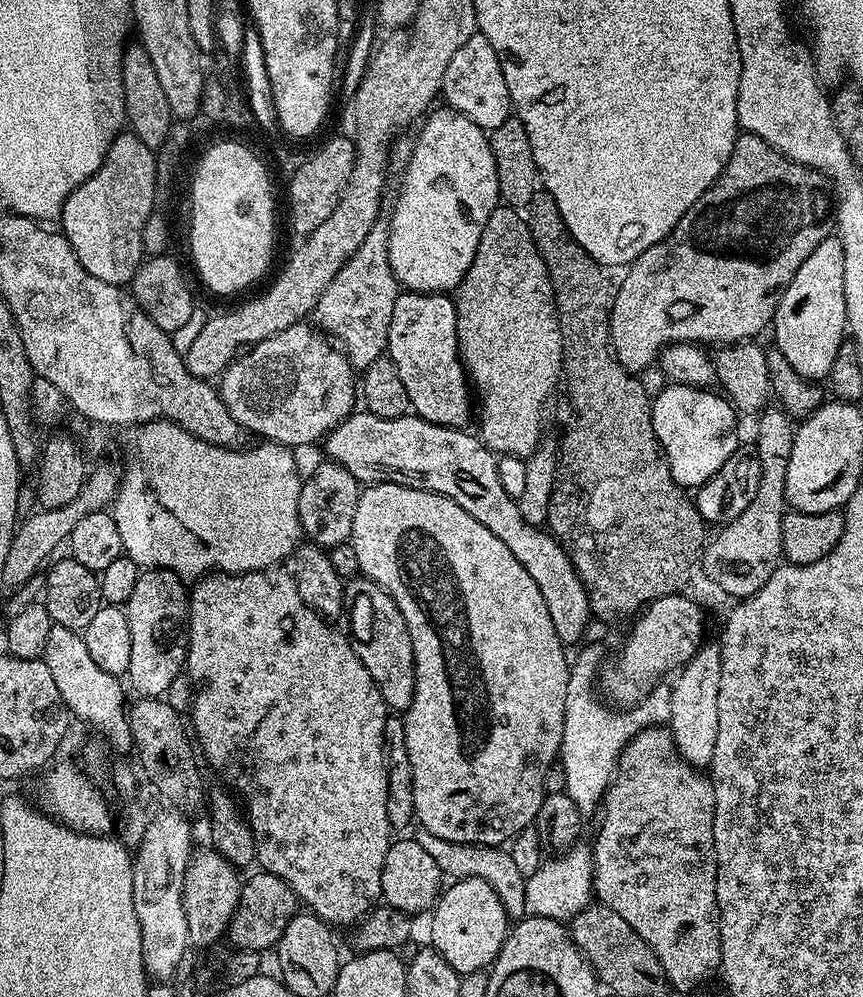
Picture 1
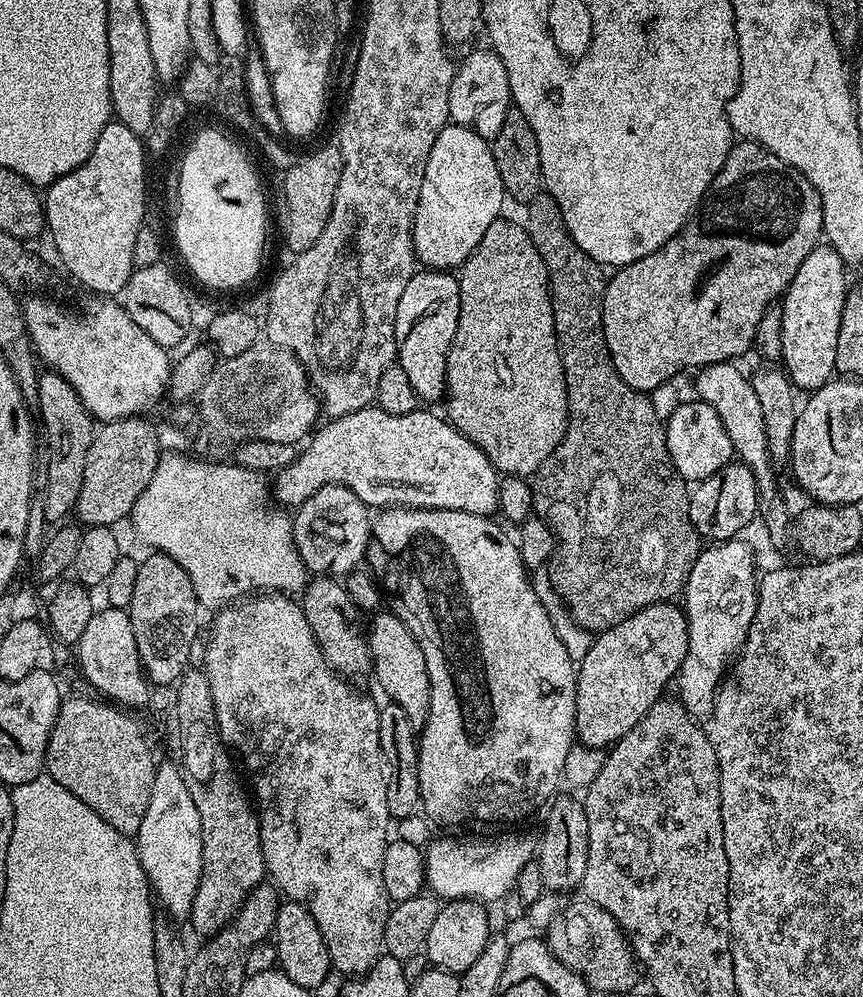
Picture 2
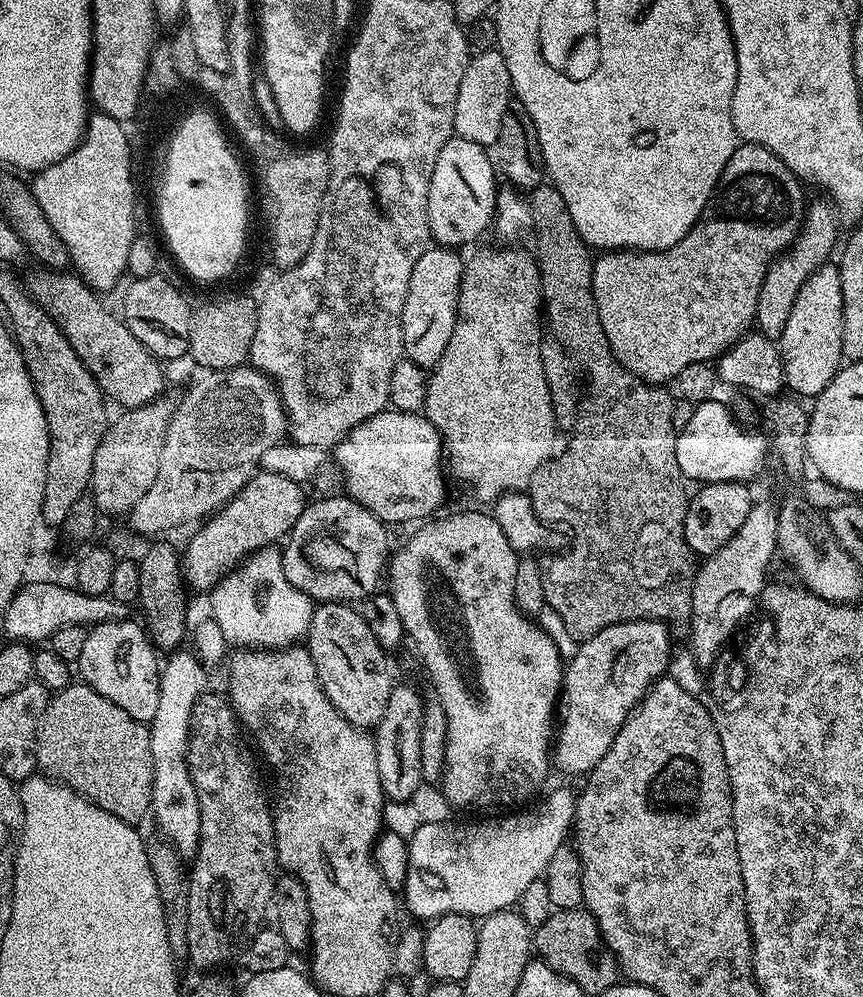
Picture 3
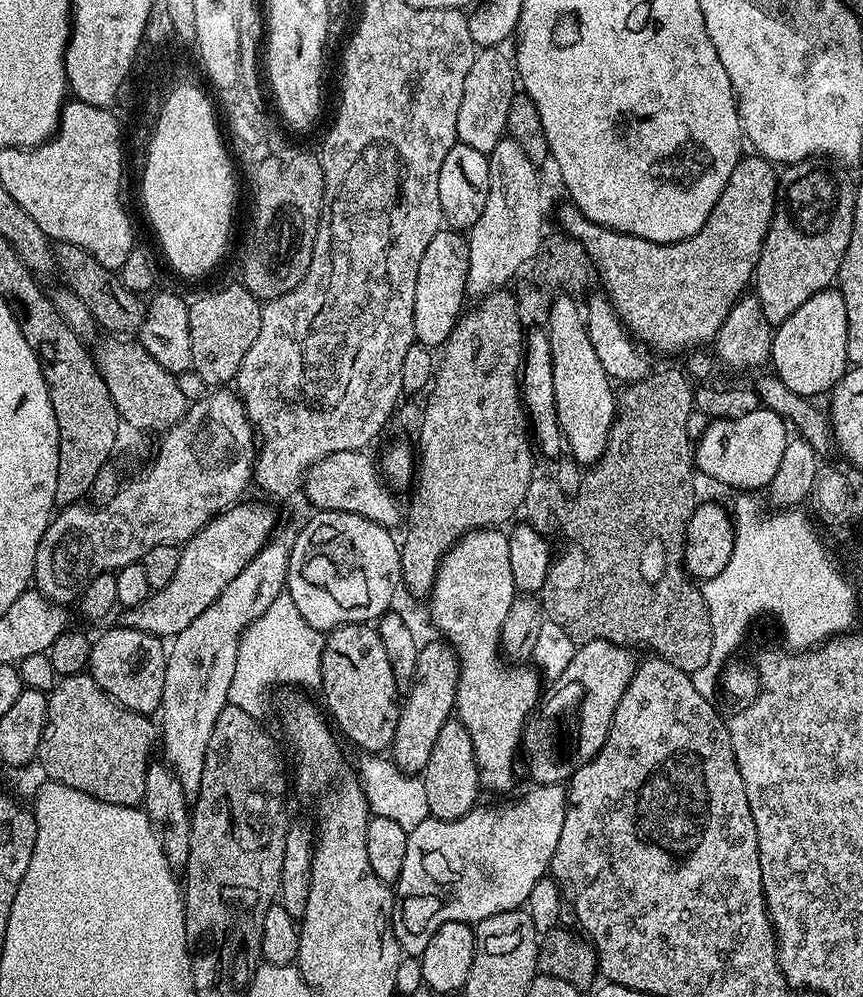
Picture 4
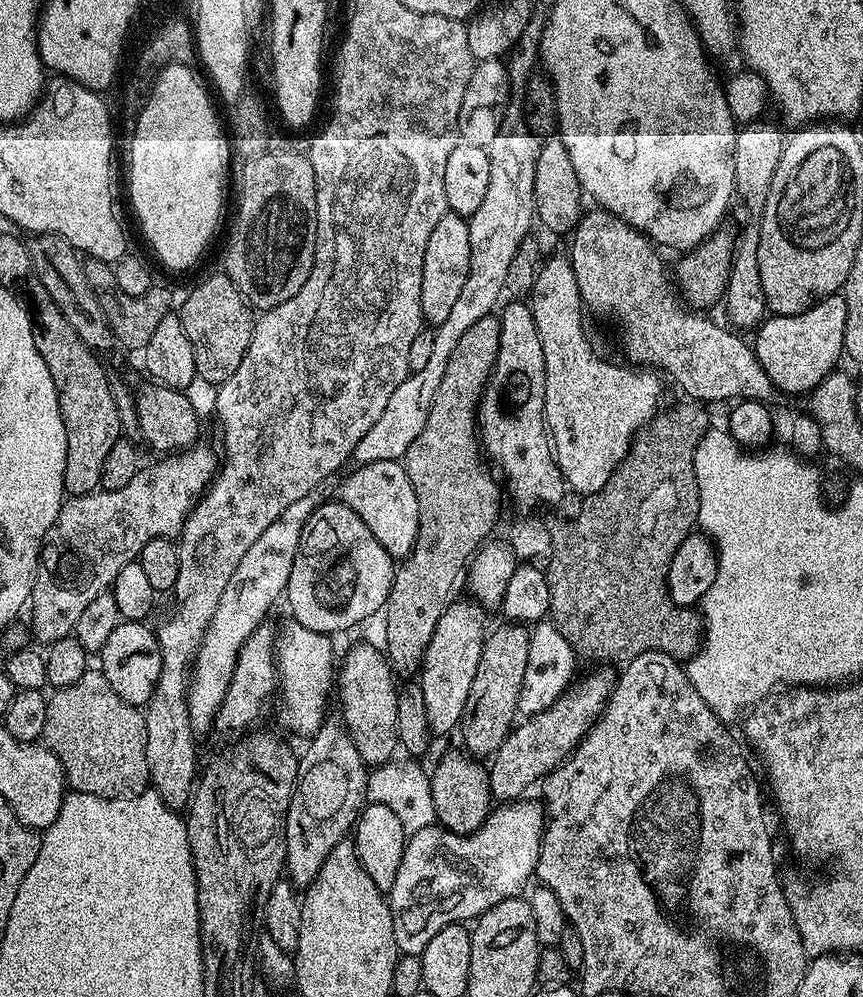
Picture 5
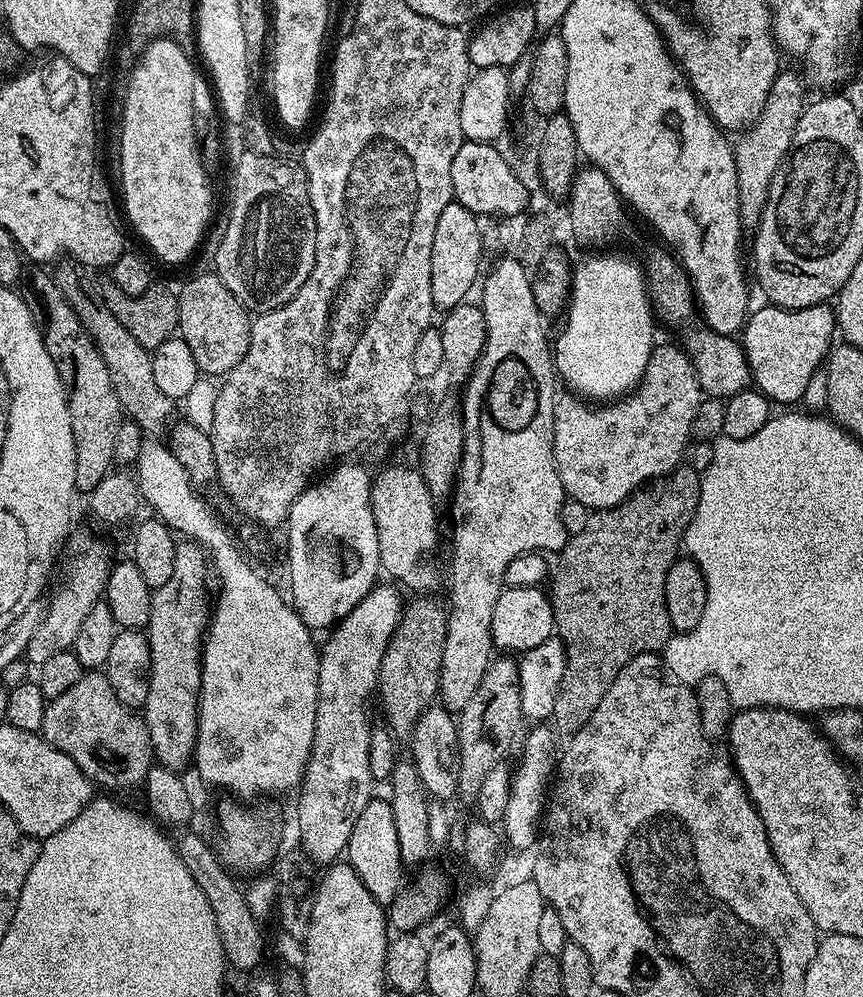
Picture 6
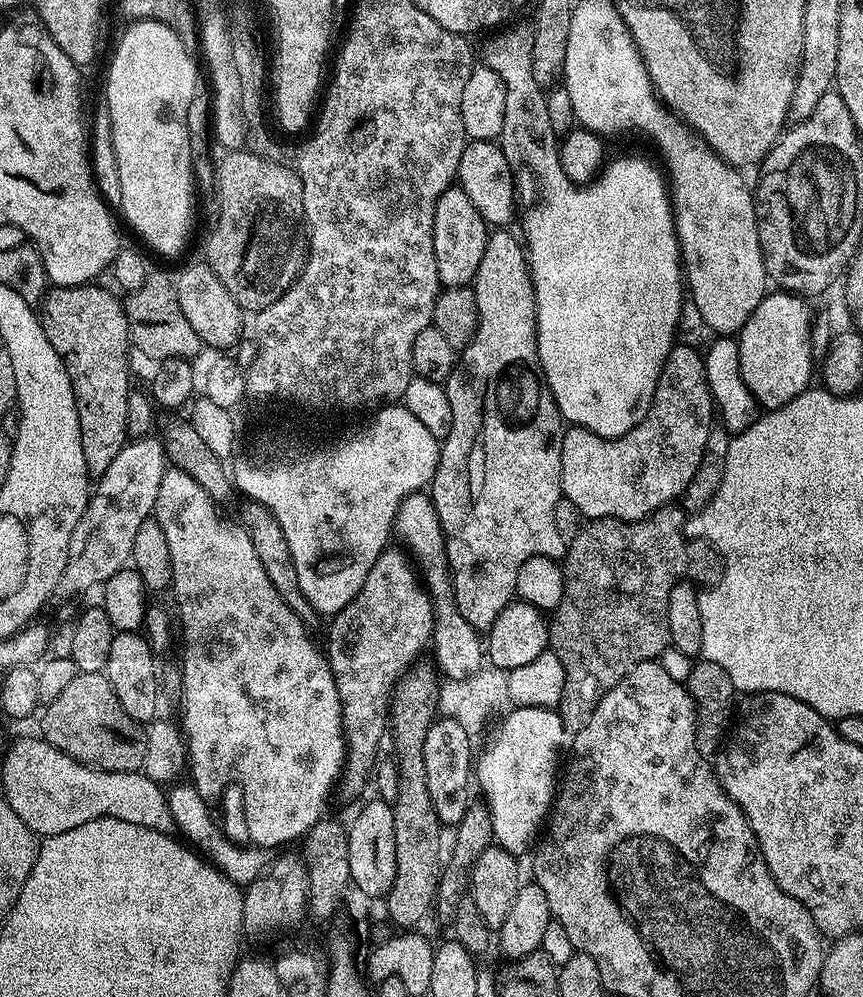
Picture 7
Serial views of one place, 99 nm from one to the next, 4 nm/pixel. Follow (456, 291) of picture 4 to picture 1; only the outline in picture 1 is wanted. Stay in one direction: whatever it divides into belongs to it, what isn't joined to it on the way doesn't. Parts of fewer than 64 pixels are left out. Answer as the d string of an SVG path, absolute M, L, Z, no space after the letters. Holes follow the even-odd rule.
M401 291L394 302L394 314L390 314L386 354L394 362L394 370L398 370L402 386L406 386L406 394L412 403L411 411L415 415L447 428L467 425L464 423L471 412L473 415L474 400L470 395L468 373L464 371L464 362L460 358L460 347L456 337L456 301L451 295Z

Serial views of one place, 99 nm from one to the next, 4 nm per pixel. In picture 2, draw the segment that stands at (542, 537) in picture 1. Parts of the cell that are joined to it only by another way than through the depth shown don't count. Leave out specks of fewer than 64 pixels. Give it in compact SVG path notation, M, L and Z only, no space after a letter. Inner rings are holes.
M369 406L345 416L329 419L327 423L325 428L317 427L311 433L310 439L303 445L293 464L287 464L280 469L280 485L277 488L275 485L274 496L281 505L298 506L322 486L344 484L372 510L383 510L393 506L441 508L462 510L466 514L487 517L491 517L497 511L500 482L496 467L490 462L490 458L486 458L486 454L482 454L478 446L471 444L443 415L435 416L432 412L417 410L399 416L386 414L381 408Z

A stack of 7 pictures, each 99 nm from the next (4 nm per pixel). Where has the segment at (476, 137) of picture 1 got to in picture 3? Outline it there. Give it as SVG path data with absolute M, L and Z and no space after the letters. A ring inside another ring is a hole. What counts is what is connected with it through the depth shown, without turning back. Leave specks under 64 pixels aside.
M453 135L446 146L442 146L438 162L434 162L428 195L428 225L437 245L460 250L463 244L474 243L487 228L489 231L493 227L498 191L496 180L498 172L485 145L466 142L466 138Z

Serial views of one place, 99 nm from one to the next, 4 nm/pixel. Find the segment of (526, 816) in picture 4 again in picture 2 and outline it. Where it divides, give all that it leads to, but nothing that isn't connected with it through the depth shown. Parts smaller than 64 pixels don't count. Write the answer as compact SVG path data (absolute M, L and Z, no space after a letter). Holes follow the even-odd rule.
M520 834L496 838L436 838L427 845L424 853L425 883L437 897L491 904L494 900L501 901L515 887L522 867L535 857L536 844L533 839Z

